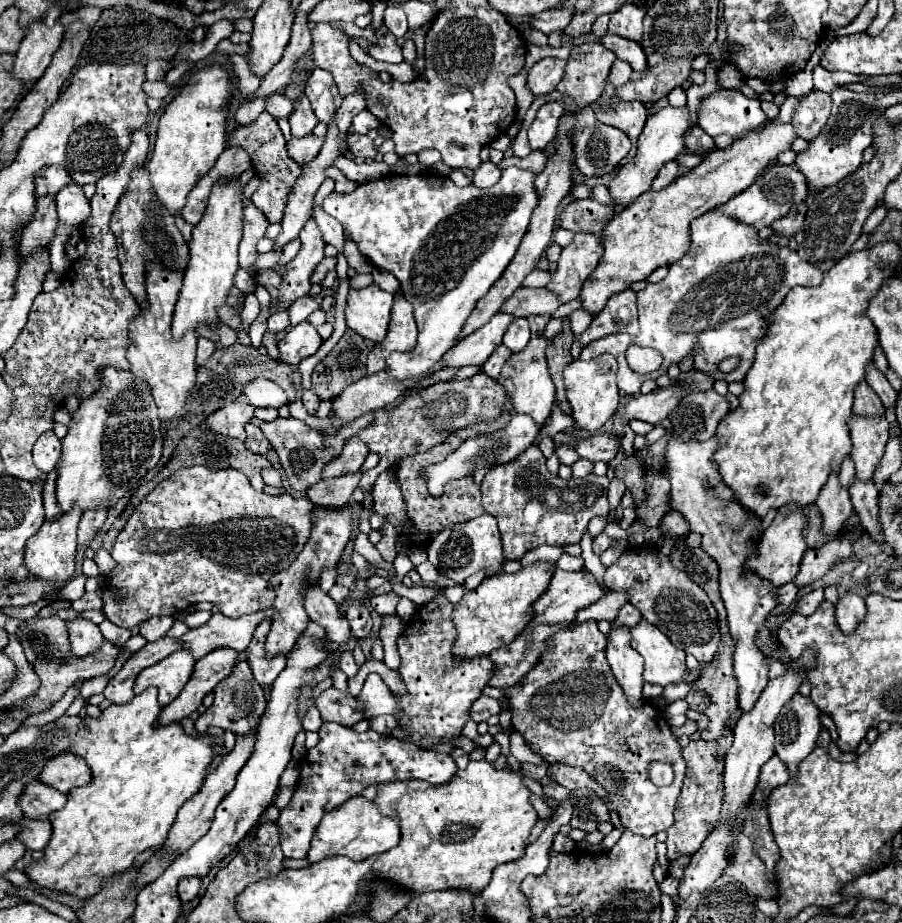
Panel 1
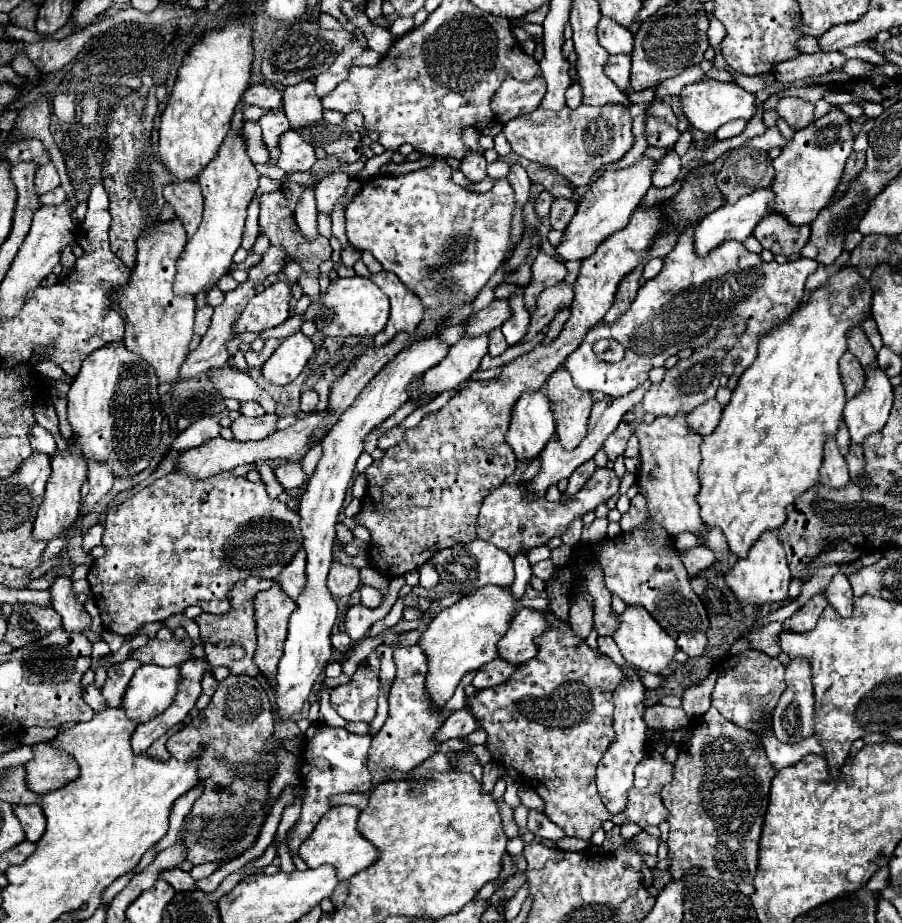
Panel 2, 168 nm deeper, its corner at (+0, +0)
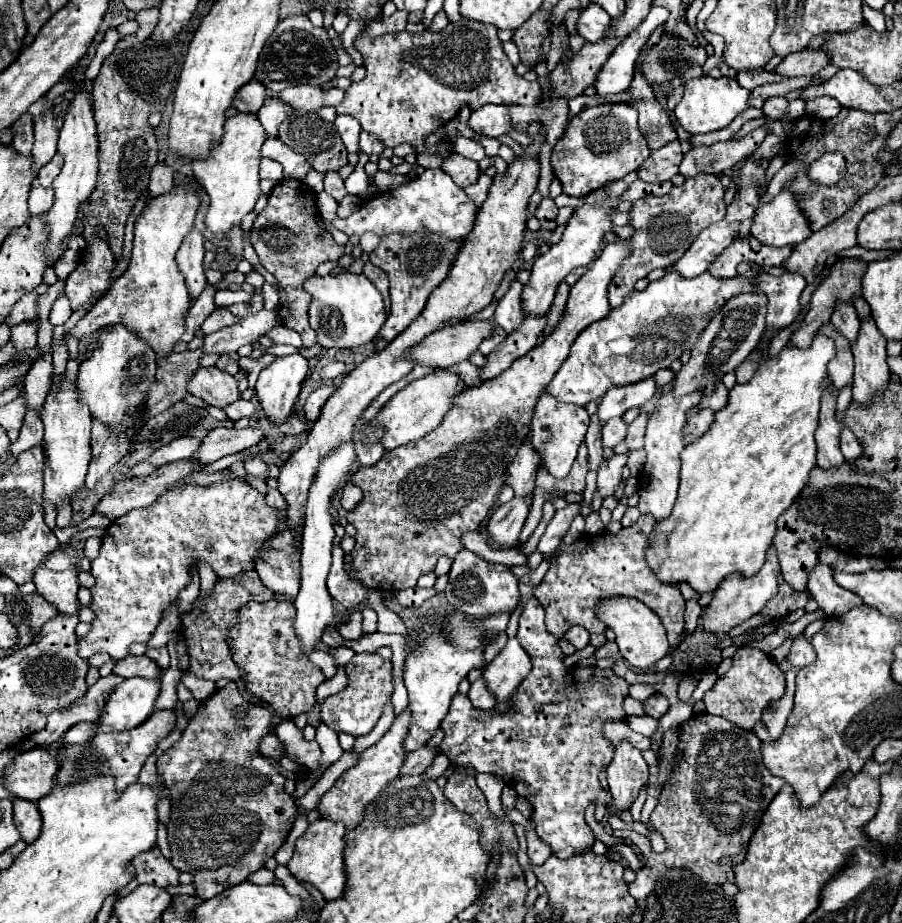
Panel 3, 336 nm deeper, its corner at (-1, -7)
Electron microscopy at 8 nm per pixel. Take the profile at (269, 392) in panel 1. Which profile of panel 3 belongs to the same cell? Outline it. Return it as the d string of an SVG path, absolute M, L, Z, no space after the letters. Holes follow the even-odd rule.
M217 367L195 369L191 381L187 383L187 391L203 399L207 405L221 407L221 409L239 399L235 377L225 371L219 371Z

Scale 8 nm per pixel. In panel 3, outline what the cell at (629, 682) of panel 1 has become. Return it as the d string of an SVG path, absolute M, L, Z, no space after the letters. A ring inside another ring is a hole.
M621 743L607 767L607 783L613 797L609 807L617 811L631 809L639 789L647 783L647 779L649 771L645 759L641 757L641 751L629 743Z

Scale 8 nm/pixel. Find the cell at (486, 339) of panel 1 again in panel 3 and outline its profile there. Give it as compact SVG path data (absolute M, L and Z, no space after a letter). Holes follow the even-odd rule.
M439 371L439 373L431 373L427 377L421 377L413 383L409 383L405 389L401 389L399 393L395 393L385 407L369 421L371 427L375 429L383 429L381 435L381 445L385 451L393 451L395 447L413 443L417 439L421 439L423 435L427 435L429 431L433 431L441 419L445 417L445 413L451 409L451 401L465 389L463 381L447 371Z

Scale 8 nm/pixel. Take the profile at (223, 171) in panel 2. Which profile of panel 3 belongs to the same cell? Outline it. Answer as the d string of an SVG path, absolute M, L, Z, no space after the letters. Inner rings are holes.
M237 113L229 117L223 127L223 137L219 145L211 149L209 157L193 161L191 169L195 179L207 191L211 205L205 217L205 225L217 233L219 239L225 239L225 231L231 229L235 223L255 207L257 199L261 197L259 189L259 161L261 161L261 145L265 141L265 129L259 123L255 113Z

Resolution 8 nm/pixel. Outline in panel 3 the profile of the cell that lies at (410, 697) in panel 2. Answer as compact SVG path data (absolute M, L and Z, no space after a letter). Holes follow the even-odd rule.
M405 709L403 715L399 715L391 729L373 745L369 747L367 751L363 751L355 763L355 767L347 769L337 781L335 785L321 797L319 801L319 813L323 819L327 821L339 821L345 825L345 829L355 829L359 825L359 821L363 819L363 811L365 811L365 805L369 801L373 801L379 791L393 779L399 777L399 765L403 765L403 759L405 759L405 751L403 751L403 741L407 737L407 725L409 725L409 709Z

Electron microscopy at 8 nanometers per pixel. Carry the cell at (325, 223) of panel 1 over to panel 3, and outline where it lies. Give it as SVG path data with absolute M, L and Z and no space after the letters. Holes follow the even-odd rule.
M329 171L325 175L325 191L338 203L347 195L347 189L343 185L343 179L341 179L341 175L337 171Z

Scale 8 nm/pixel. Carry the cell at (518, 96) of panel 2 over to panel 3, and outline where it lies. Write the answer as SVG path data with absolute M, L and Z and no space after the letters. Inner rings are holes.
M483 105L475 109L467 121L467 127L487 137L503 137L513 131L509 121L509 105Z

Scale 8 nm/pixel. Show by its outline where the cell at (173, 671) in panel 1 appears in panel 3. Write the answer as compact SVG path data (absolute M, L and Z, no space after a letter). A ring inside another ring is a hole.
M125 679L105 699L101 717L95 721L99 733L127 731L141 725L153 711L159 695L159 679Z

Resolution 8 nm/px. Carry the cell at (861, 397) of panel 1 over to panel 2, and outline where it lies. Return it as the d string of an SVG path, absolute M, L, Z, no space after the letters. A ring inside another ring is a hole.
M846 352L842 356L840 370L842 370L842 378L846 382L846 398L854 398L856 394L860 394L864 390L864 382L866 382L864 368L850 352Z

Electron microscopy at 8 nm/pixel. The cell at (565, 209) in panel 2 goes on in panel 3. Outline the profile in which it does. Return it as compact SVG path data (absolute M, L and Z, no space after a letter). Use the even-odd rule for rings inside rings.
M543 197L543 201L539 203L539 207L535 209L535 217L541 221L541 223L545 223L545 221L551 221L551 231L557 227L555 225L555 217L557 217L557 205L553 203L553 199L549 199L549 197Z

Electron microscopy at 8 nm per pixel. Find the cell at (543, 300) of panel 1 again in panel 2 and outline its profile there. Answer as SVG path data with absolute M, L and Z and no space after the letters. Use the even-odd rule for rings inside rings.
M502 298L502 300L494 300L488 308L476 312L468 326L466 326L466 334L482 334L482 332L492 332L494 328L502 326L508 318L512 316L512 308L510 308L510 300Z

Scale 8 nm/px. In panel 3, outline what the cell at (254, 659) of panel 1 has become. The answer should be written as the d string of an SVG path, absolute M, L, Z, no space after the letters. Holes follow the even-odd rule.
M255 571L239 573L239 577L231 577L231 579L217 579L207 595L199 595L197 601L193 603L193 609L185 613L181 621L181 635L185 639L189 653L189 671L193 671L195 677L199 679L217 681L225 677L229 681L239 681L241 669L237 669L235 661L231 659L229 645L225 641L227 629L235 625L241 605L249 601L265 603L269 599L273 599L273 593L259 581L259 575Z

